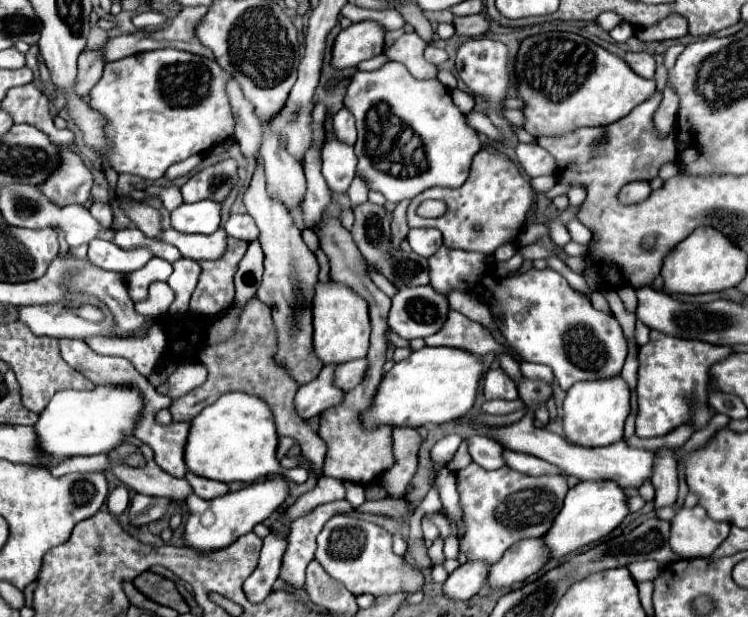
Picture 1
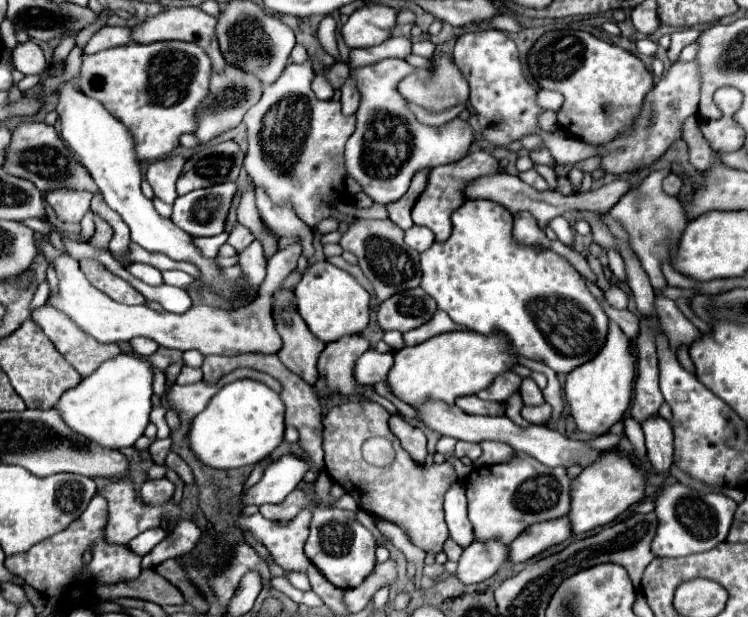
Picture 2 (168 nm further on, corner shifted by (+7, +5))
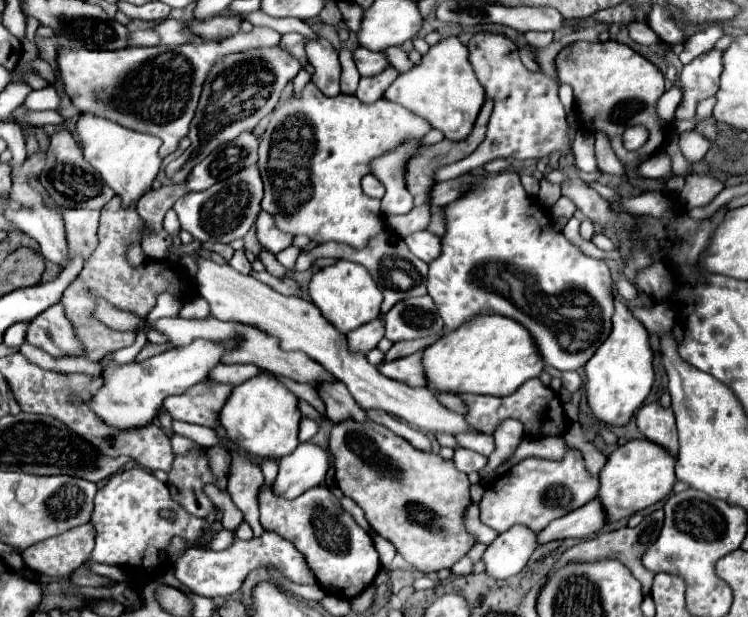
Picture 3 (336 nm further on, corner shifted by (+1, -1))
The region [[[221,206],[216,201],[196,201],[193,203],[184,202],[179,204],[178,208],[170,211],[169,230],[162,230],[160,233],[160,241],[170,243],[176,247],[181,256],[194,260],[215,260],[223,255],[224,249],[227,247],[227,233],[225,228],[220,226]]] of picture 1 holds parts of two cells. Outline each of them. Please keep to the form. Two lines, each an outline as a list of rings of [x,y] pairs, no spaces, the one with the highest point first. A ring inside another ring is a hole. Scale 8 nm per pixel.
[[[184,202],[170,211],[171,228],[178,233],[211,235],[220,227],[220,211],[220,202]]]
[[[218,227],[211,235],[178,233],[173,228],[162,230],[160,241],[176,247],[181,256],[194,260],[215,260],[223,255],[227,233],[224,227]]]

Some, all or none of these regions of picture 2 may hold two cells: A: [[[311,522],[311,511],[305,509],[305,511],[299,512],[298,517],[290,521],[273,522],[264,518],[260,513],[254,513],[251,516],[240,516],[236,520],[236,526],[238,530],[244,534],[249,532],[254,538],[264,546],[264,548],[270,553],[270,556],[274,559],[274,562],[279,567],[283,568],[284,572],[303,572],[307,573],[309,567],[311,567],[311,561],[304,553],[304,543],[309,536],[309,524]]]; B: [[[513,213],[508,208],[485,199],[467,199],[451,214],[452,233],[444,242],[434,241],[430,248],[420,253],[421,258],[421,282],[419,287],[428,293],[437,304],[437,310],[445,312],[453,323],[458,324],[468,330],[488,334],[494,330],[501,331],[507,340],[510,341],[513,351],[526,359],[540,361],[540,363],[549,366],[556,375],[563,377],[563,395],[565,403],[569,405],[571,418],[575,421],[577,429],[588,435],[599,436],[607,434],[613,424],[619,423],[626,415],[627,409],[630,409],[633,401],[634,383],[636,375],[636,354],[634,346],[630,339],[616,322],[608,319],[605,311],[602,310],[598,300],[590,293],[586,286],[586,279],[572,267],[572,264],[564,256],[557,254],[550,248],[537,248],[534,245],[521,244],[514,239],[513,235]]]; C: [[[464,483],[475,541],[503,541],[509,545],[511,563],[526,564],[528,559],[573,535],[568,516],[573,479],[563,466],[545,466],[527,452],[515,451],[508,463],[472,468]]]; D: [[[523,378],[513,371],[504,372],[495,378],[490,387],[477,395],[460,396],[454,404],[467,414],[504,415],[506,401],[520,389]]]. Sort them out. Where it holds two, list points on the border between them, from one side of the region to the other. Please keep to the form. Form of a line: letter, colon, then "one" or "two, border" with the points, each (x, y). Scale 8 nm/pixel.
A: one
B: two, border (609, 320), (605, 339), (596, 353), (574, 367), (563, 377)
C: two, border (567, 515), (564, 514), (560, 517), (536, 521), (528, 525), (508, 544)
D: two, border (476, 395), (481, 399), (504, 403)

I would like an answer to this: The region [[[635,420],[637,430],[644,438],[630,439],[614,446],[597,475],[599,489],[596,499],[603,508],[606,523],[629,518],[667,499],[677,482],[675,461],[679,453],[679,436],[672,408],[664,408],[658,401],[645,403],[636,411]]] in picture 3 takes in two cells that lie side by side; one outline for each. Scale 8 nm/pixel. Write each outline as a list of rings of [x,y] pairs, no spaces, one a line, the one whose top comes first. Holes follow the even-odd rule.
[[[658,401],[645,403],[636,411],[635,420],[637,430],[645,440],[654,442],[677,459],[679,436],[671,407],[664,408]]]
[[[644,438],[630,439],[622,445],[614,446],[597,475],[599,489],[596,499],[603,508],[606,523],[629,518],[636,512],[643,512],[656,502],[667,499],[677,482],[675,461],[669,452]]]

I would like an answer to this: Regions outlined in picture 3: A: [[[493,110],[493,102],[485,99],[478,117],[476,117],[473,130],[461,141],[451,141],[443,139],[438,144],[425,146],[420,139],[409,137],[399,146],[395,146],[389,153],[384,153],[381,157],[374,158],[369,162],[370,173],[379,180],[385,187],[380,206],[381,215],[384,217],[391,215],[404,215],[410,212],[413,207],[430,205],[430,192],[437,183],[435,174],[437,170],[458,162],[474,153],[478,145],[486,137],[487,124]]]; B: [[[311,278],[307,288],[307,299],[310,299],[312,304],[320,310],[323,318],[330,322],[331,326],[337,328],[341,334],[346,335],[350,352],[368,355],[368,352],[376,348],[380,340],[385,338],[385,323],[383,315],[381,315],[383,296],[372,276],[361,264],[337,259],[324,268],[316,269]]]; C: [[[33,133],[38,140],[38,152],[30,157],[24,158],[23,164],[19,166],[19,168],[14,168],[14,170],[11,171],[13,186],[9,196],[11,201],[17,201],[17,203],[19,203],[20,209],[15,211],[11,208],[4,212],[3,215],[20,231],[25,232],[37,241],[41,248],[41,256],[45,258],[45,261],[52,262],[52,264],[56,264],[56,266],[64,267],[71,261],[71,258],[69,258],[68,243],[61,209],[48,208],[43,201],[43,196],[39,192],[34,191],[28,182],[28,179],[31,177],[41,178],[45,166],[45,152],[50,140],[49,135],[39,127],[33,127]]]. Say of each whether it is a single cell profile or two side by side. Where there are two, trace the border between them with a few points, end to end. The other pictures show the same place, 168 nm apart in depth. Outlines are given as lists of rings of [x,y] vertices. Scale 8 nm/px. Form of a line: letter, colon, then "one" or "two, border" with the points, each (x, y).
A: two, border (425, 146), (406, 163), (405, 183), (412, 198), (412, 205)
B: two, border (380, 316), (351, 330), (346, 335)
C: one

